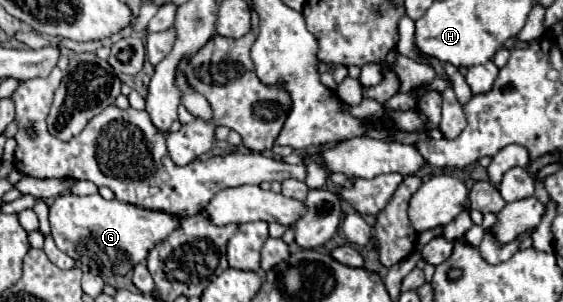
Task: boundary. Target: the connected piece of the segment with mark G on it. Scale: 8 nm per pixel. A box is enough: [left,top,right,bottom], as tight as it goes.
[49,192,185,276]

